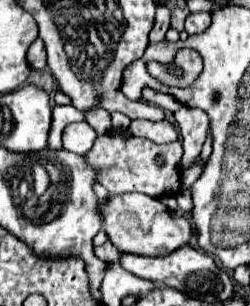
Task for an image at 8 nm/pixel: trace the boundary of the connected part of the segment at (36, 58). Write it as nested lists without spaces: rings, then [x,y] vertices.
[[[37,38],[29,50],[27,50],[27,62],[33,66],[33,68],[45,68],[47,66],[47,54],[45,54],[45,44]]]

